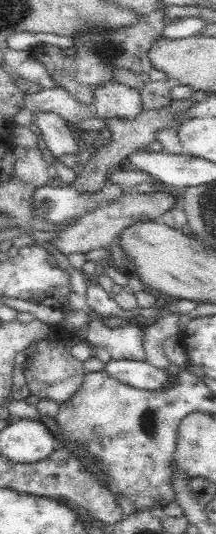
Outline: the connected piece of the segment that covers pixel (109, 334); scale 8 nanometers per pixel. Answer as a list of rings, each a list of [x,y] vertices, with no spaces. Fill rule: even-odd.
[[[95,319],[89,322],[82,336],[96,345],[106,347],[114,359],[146,361],[144,330],[136,323],[113,330],[109,325]]]

